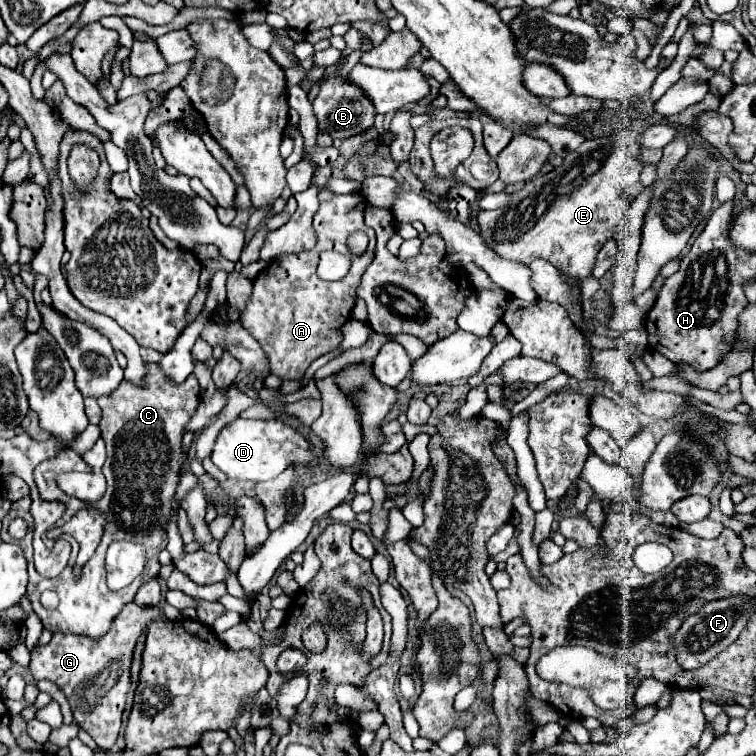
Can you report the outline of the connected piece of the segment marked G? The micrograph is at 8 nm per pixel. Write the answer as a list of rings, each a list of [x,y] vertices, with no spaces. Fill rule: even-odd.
[[[129,603],[113,621],[111,631],[105,637],[93,641],[89,637],[67,637],[63,633],[53,633],[53,639],[47,645],[37,645],[31,651],[29,671],[33,679],[53,681],[65,693],[75,723],[103,749],[111,749],[119,737],[125,697],[131,685],[129,665],[137,637],[143,633],[149,621],[159,617],[159,613],[159,607],[139,607],[137,603]],[[77,691],[85,697],[77,697]]]

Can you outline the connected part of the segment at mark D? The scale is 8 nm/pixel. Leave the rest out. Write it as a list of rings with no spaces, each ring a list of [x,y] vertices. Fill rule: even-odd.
[[[235,419],[229,423],[217,437],[213,453],[213,463],[231,479],[239,481],[269,481],[281,475],[291,465],[317,465],[319,459],[311,453],[309,441],[301,431],[283,423],[279,419],[253,421],[253,419]]]

